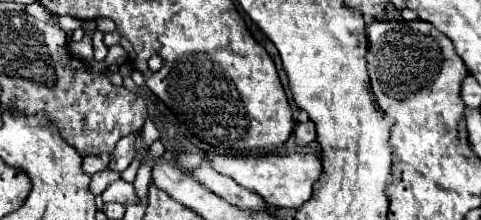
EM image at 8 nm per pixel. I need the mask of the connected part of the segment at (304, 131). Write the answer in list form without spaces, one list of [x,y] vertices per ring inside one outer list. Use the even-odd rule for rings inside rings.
[[[311,120],[305,122],[305,124],[297,124],[295,142],[297,144],[309,144],[311,140],[315,140],[315,124]]]

